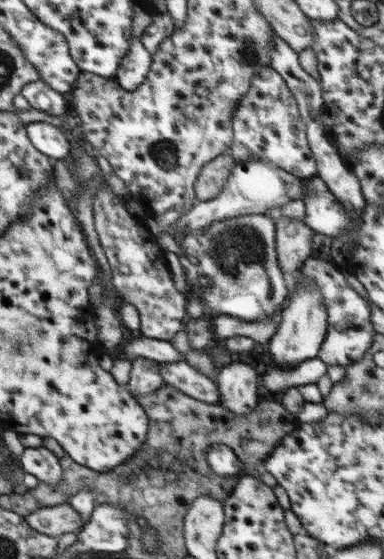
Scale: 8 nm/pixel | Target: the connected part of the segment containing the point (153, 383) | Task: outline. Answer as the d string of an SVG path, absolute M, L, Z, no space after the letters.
M137 357L132 361L130 380L126 387L134 397L147 395L165 383L163 375L159 373L159 364L161 363L145 357Z

